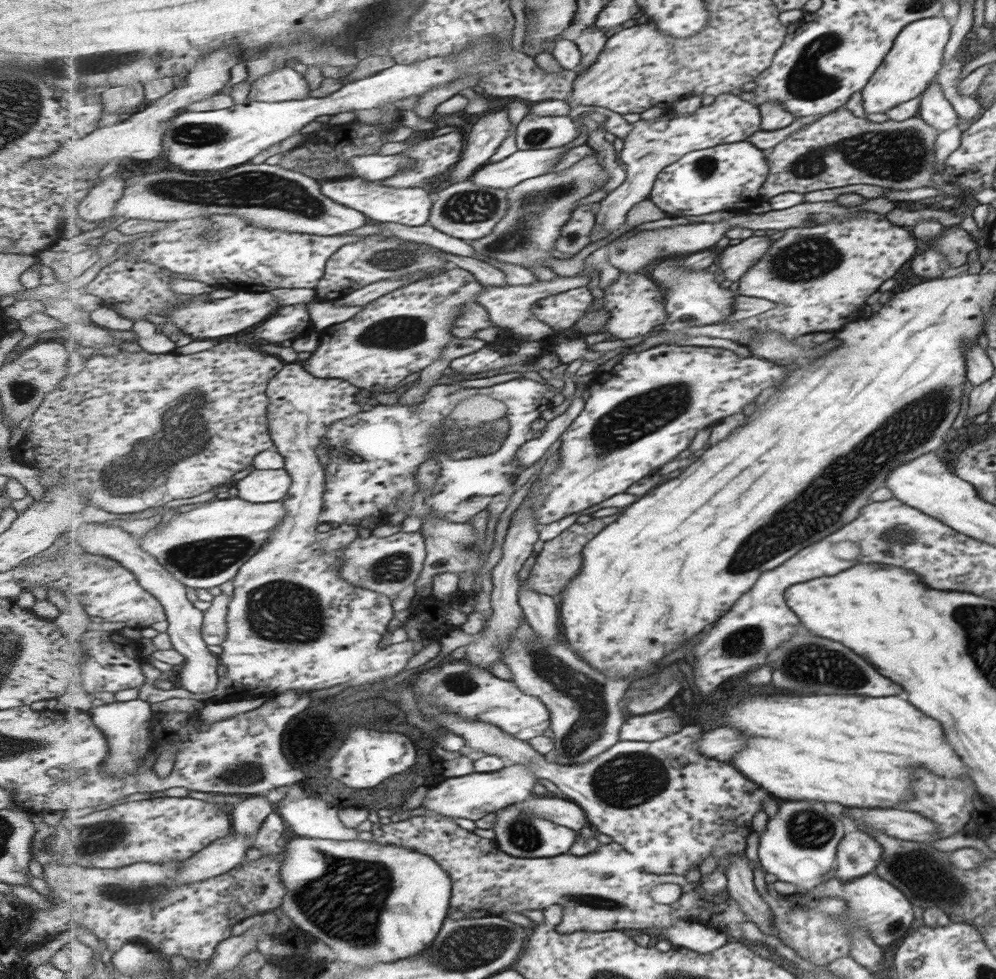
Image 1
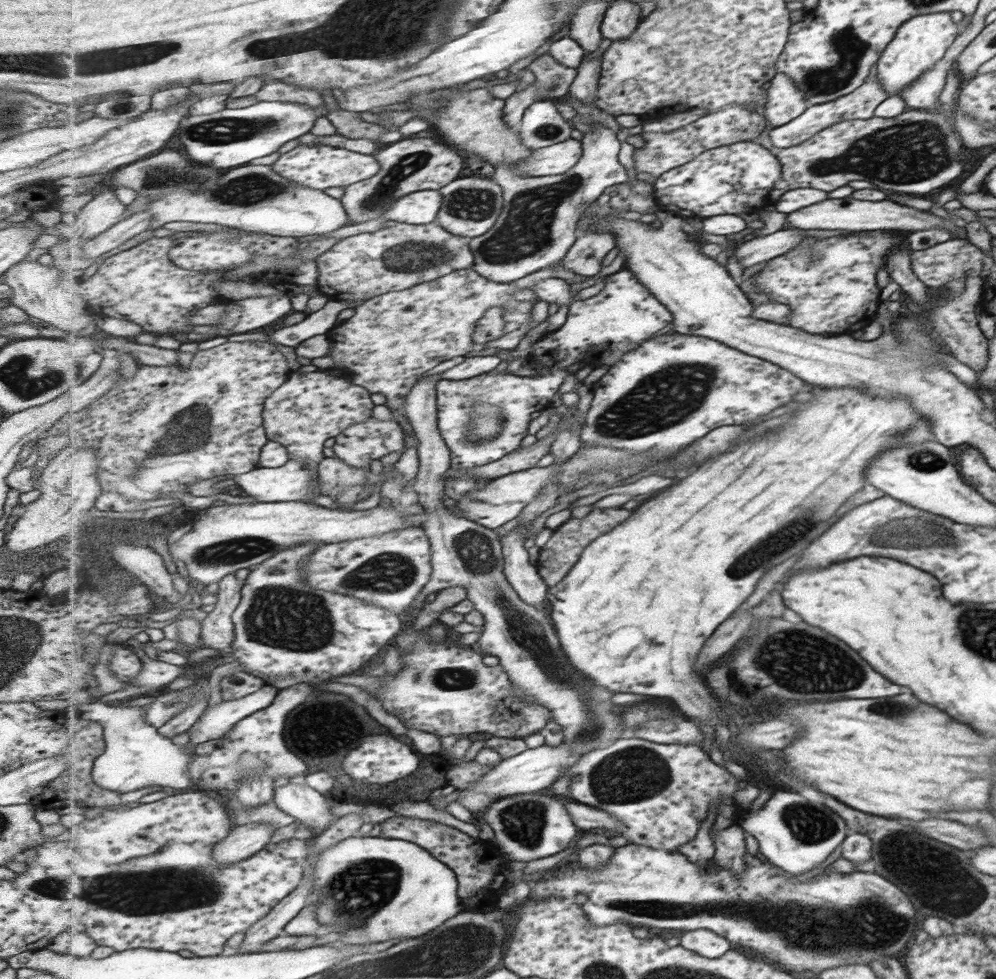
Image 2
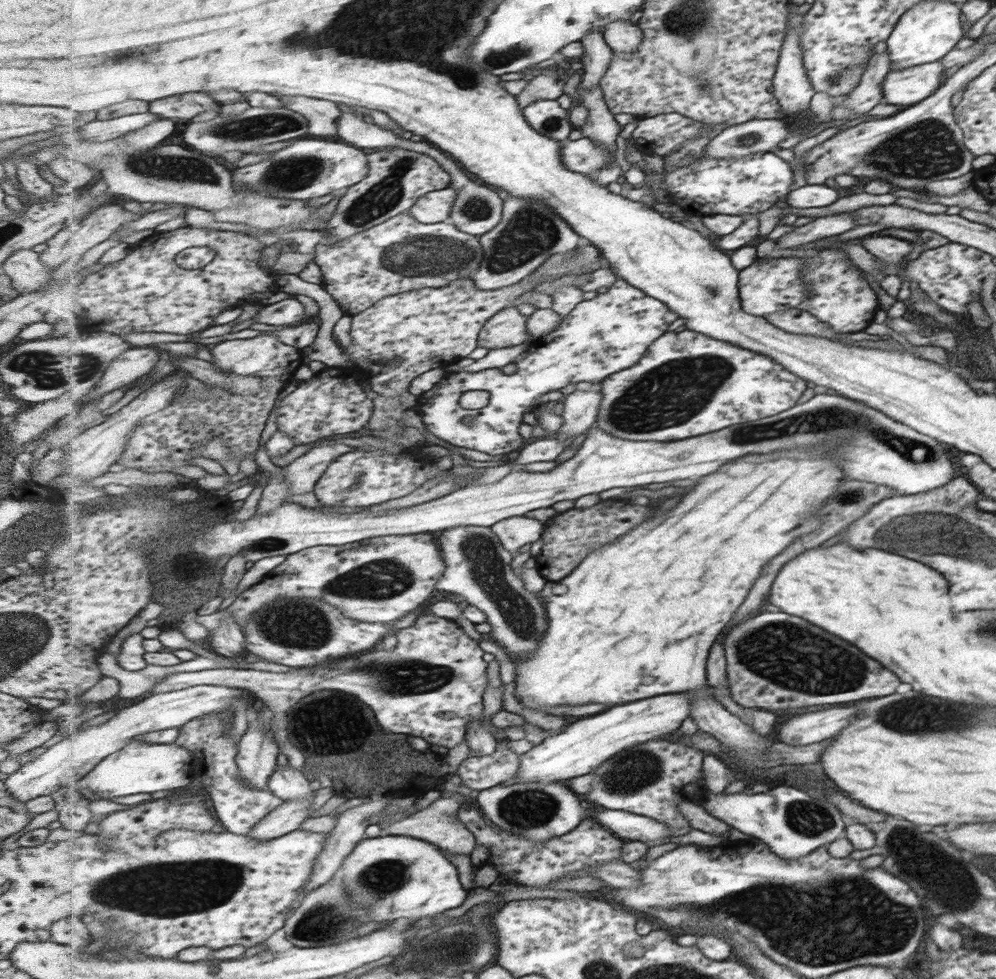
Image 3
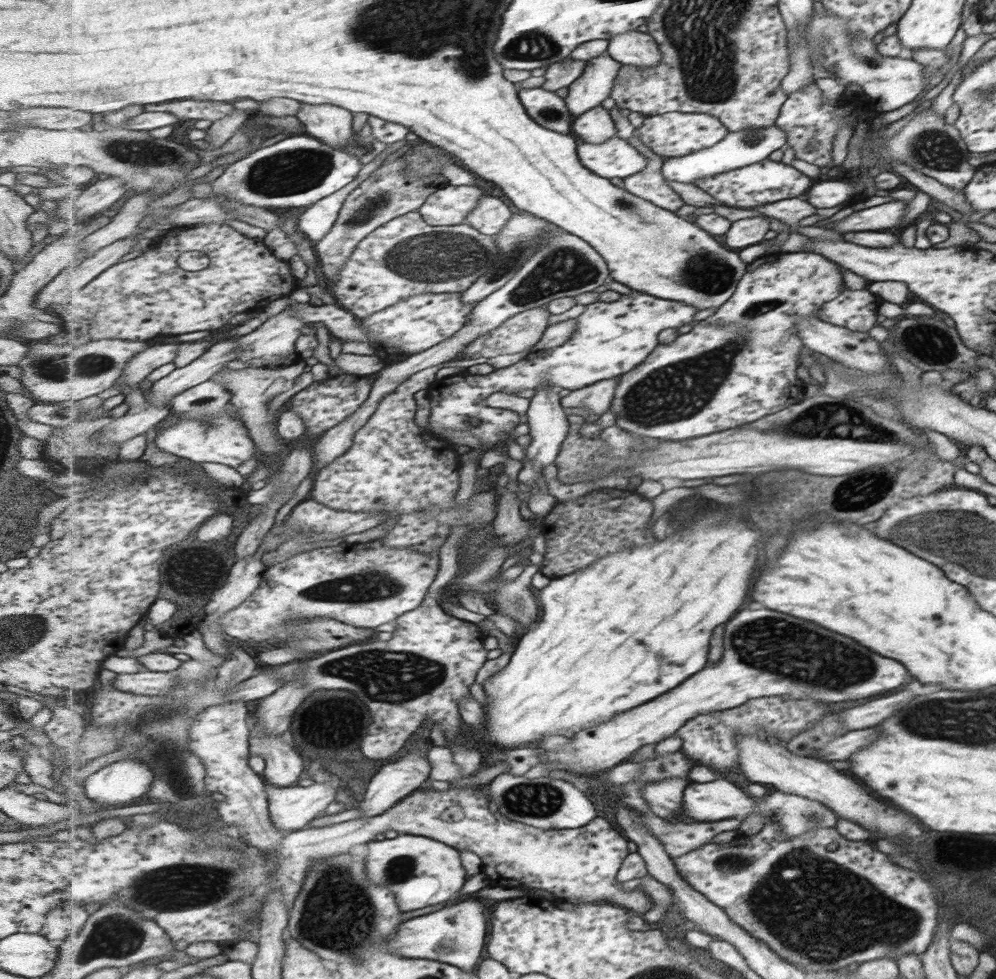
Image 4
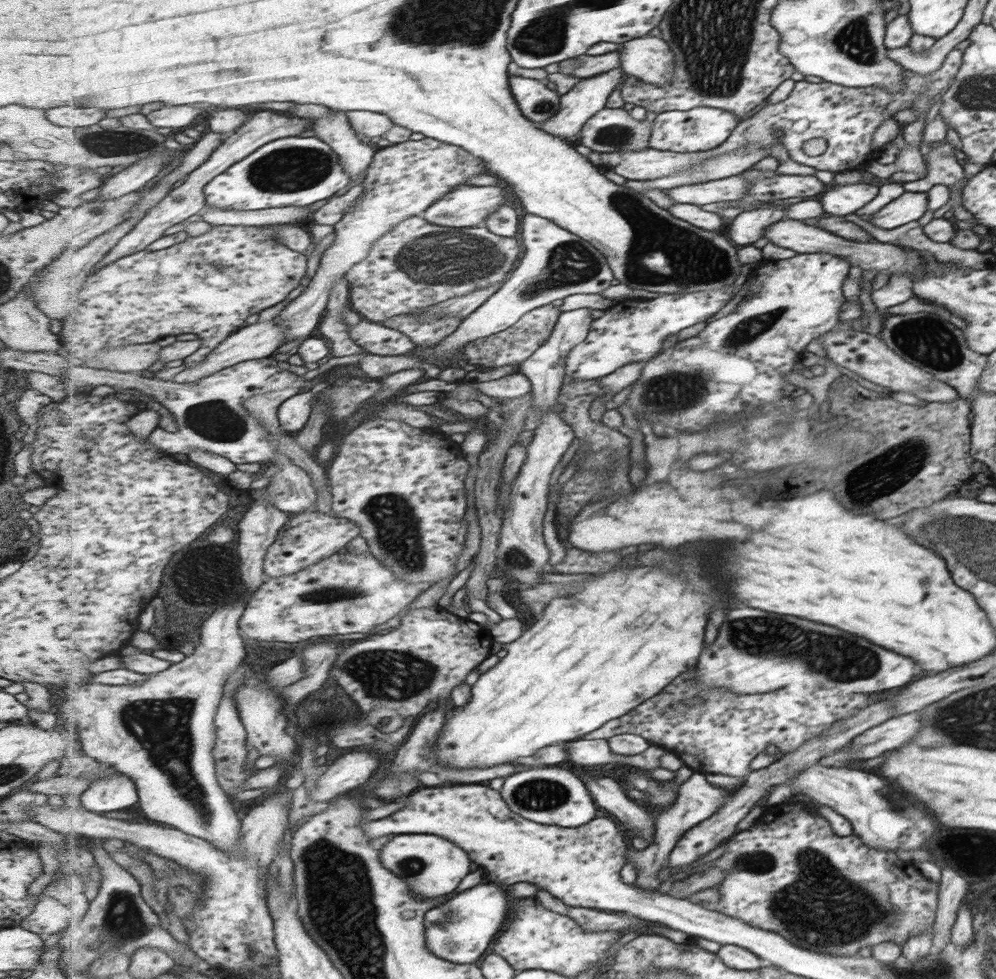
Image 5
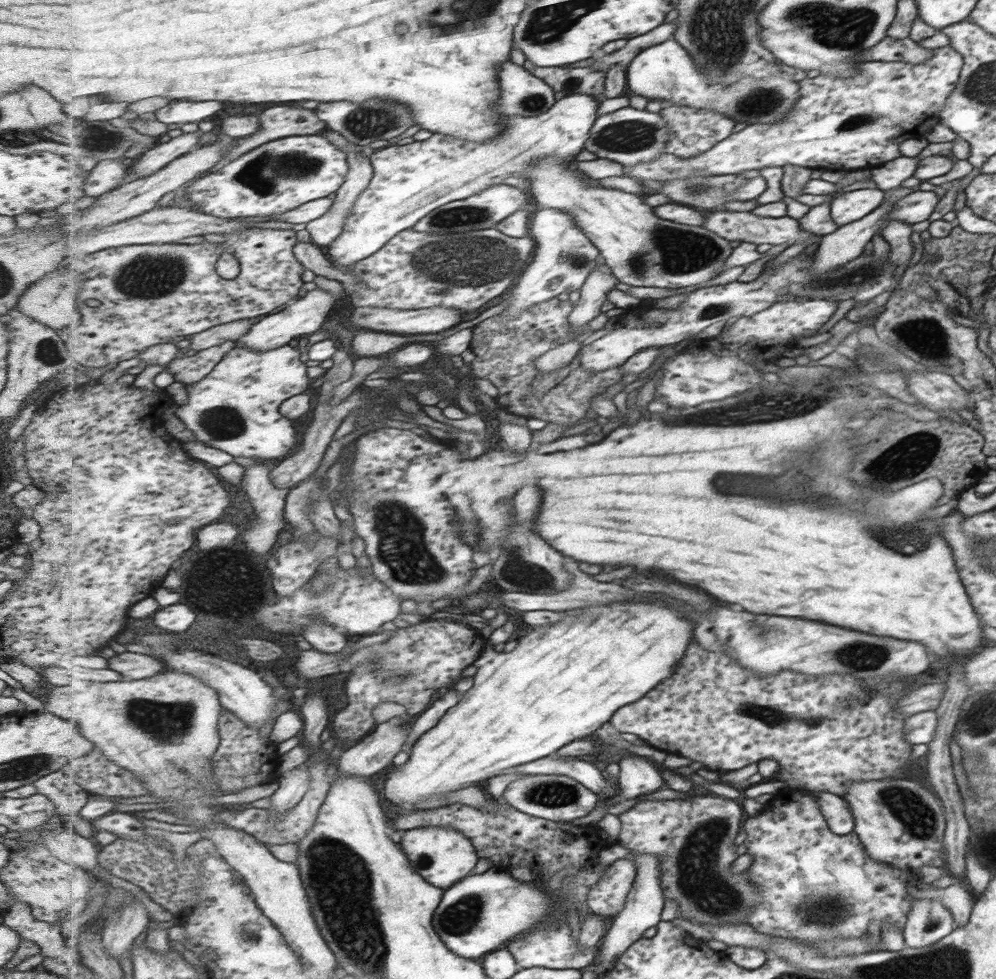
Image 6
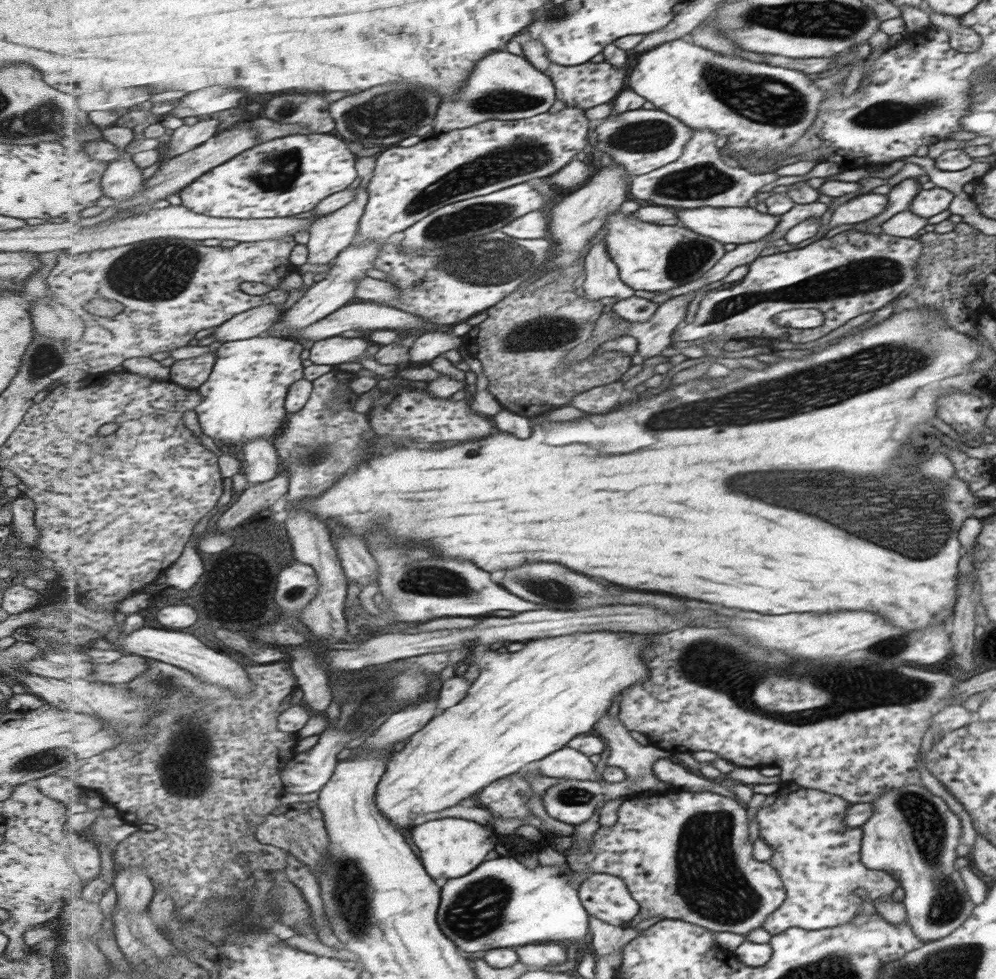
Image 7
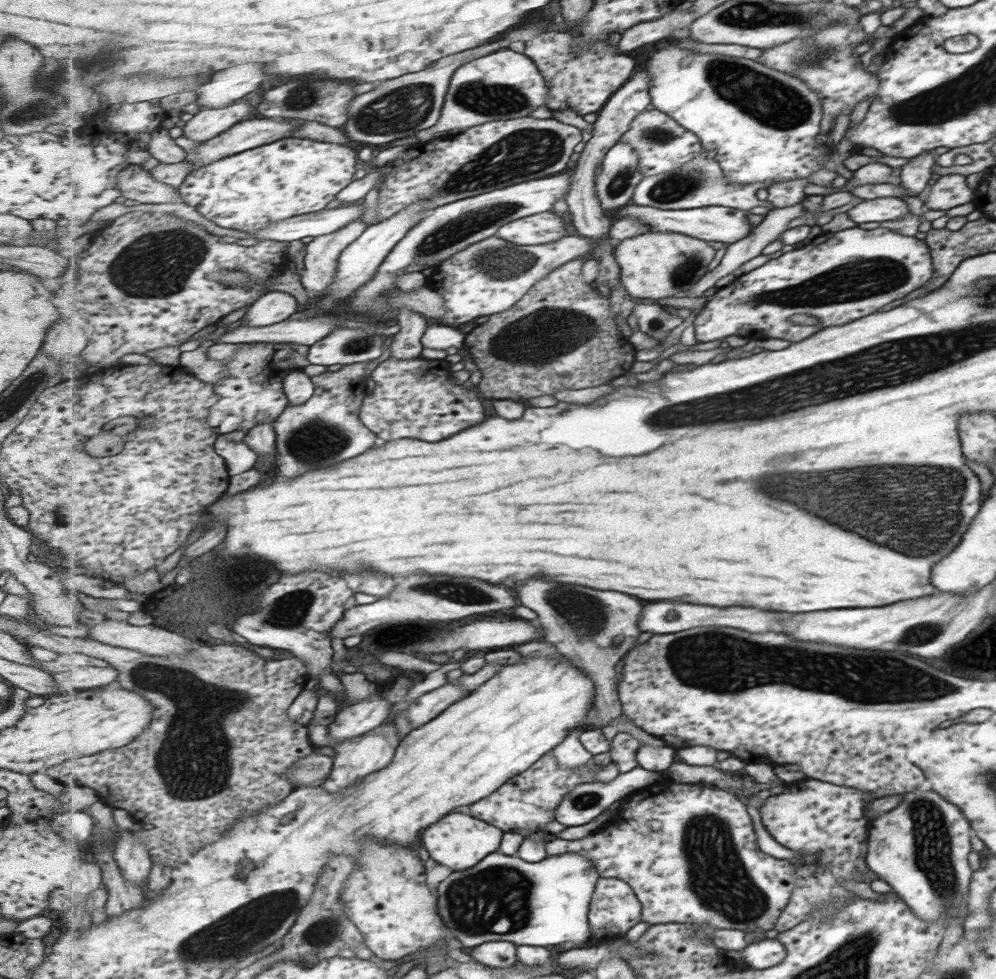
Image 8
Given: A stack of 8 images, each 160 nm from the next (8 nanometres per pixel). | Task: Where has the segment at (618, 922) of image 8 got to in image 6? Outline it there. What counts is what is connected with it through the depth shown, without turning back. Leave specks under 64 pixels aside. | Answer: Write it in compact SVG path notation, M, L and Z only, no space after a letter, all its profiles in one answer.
M633 860L615 861L589 891L586 903L594 914L617 917L626 908L628 896L637 877L638 868Z

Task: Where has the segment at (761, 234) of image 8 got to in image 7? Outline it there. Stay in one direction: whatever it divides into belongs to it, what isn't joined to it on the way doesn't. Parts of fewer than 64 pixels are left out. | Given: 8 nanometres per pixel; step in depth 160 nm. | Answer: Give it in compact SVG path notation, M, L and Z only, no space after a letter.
M691 294L679 295L665 301L649 323L635 323L630 335L638 338L638 354L646 358L659 356L671 346L671 336L687 314Z

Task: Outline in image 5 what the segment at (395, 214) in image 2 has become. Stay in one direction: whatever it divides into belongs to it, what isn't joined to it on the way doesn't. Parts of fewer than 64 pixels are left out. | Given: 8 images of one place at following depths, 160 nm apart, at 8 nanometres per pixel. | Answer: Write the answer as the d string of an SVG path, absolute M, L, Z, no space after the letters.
M463 185L435 202L422 216L439 227L479 227L491 213L504 206L505 200L507 194L501 186Z

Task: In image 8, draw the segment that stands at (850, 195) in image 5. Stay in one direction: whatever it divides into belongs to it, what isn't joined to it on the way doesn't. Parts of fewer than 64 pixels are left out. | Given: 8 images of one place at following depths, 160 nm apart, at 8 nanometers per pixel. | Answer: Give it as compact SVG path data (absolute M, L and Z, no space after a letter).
M875 198L863 200L846 212L847 218L856 223L893 221L909 215L907 204L899 198Z

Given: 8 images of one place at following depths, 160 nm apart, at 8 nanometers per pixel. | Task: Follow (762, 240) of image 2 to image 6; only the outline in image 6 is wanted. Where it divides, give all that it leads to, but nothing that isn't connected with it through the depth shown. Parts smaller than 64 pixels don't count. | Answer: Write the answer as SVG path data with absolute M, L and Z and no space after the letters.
M916 188L893 204L887 220L897 220L909 225L923 222L933 212L938 200L933 192L921 192Z

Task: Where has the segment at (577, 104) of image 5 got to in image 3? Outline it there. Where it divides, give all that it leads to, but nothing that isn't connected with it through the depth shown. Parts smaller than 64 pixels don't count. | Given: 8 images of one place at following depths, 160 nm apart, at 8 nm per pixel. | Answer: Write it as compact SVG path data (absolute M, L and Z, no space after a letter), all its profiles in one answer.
M592 30L581 42L585 45L585 52L581 58L582 83L578 90L599 87L615 52L607 44L604 33L598 30Z

